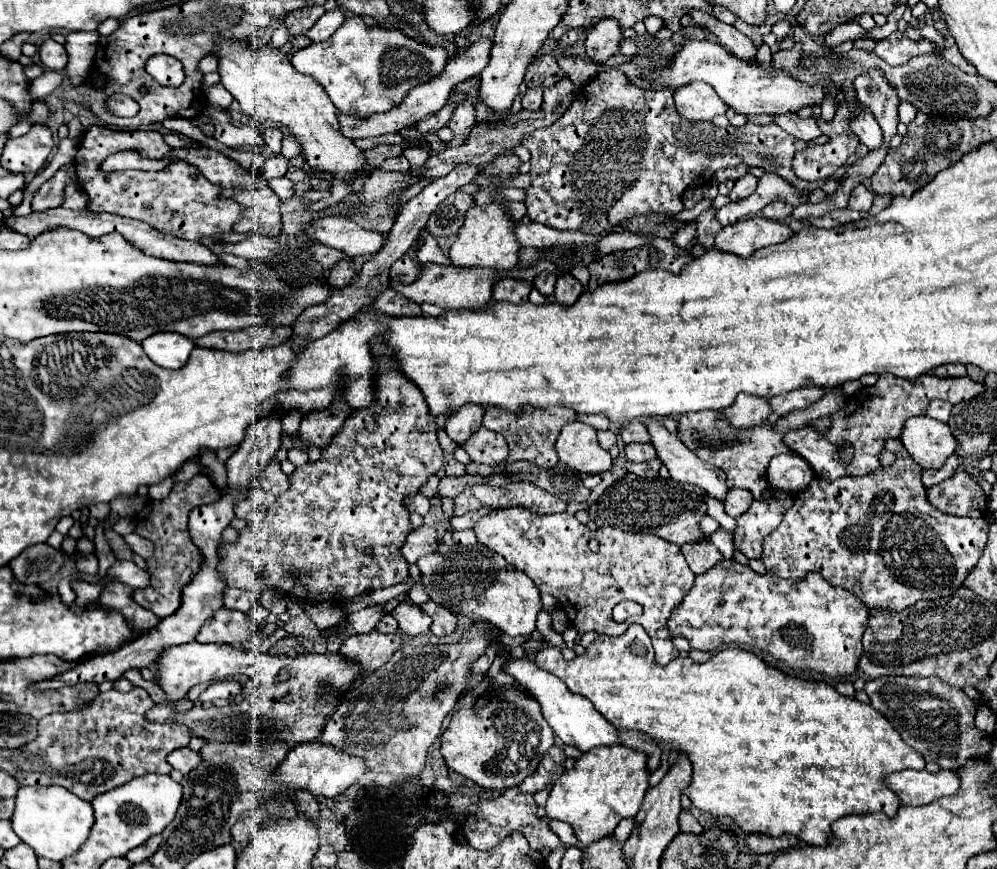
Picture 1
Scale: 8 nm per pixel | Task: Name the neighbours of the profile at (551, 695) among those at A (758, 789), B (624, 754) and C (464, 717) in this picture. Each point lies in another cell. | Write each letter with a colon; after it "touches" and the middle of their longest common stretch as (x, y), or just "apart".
A: touches (575, 693)
B: touches (602, 745)
C: touches (542, 713)

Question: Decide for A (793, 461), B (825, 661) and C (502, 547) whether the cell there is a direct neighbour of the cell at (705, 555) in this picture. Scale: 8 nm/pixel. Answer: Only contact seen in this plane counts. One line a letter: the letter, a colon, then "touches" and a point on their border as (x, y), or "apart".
A: apart
B: touches (709, 568)
C: touches (686, 561)

